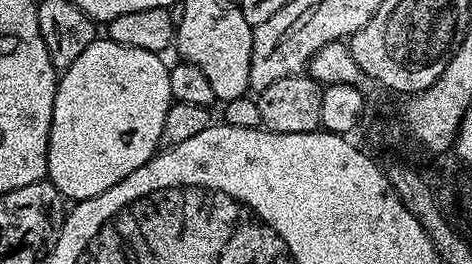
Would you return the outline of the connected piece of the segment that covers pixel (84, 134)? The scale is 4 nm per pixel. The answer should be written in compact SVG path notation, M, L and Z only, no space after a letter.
M107 37L94 39L79 57L75 57L75 65L71 65L57 80L57 92L55 93L55 109L53 110L53 120L51 121L51 133L49 134L49 174L48 182L54 183L62 196L69 201L80 201L90 199L107 189L111 185L119 185L123 177L135 173L139 165L143 165L148 159L153 158L161 147L161 134L163 133L163 120L167 117L167 109L170 103L174 102L171 93L171 81L169 80L169 67L164 63L162 56L156 51L147 49L131 49L127 45L113 43Z

